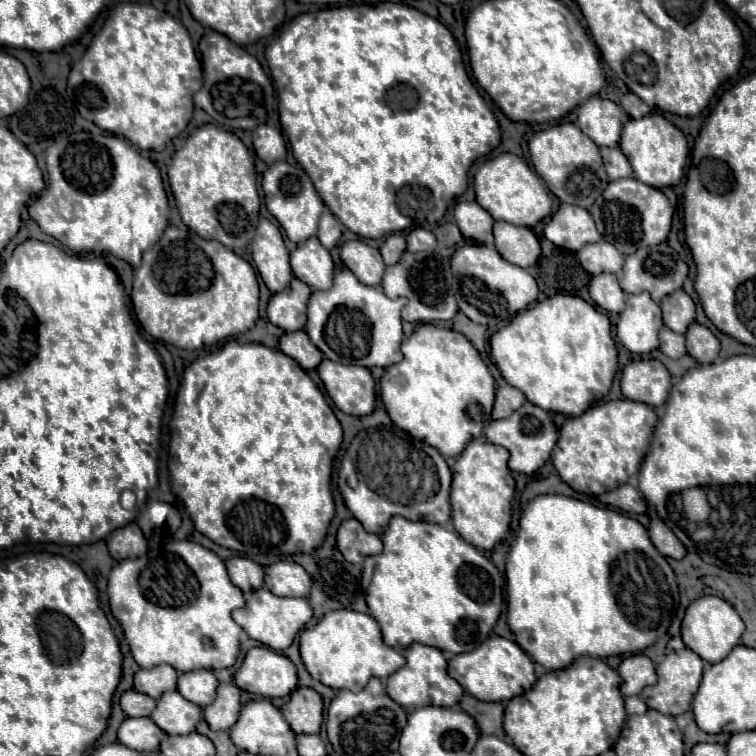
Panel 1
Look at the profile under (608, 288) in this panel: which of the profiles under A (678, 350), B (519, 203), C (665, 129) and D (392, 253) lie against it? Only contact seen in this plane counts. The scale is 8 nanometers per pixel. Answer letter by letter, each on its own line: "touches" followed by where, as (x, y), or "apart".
A: apart
B: apart
C: apart
D: apart

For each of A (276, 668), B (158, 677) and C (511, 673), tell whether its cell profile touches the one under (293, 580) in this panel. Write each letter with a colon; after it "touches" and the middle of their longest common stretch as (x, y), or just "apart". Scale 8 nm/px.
A: apart
B: apart
C: apart

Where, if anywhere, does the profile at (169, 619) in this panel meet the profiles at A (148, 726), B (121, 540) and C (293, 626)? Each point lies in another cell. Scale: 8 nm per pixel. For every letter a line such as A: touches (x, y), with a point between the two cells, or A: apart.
A: apart
B: touches (133, 557)
C: touches (233, 617)

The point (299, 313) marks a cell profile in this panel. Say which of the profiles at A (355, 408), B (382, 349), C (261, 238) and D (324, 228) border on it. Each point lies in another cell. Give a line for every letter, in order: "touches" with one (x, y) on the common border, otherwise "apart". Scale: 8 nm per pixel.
A: apart
B: touches (306, 309)
C: touches (285, 287)
D: apart

